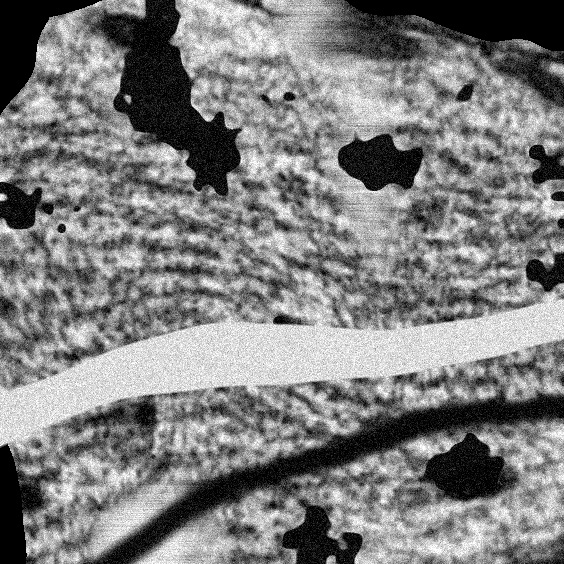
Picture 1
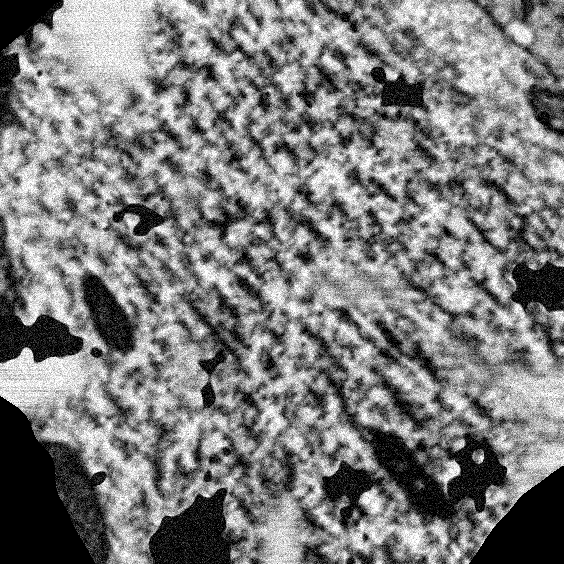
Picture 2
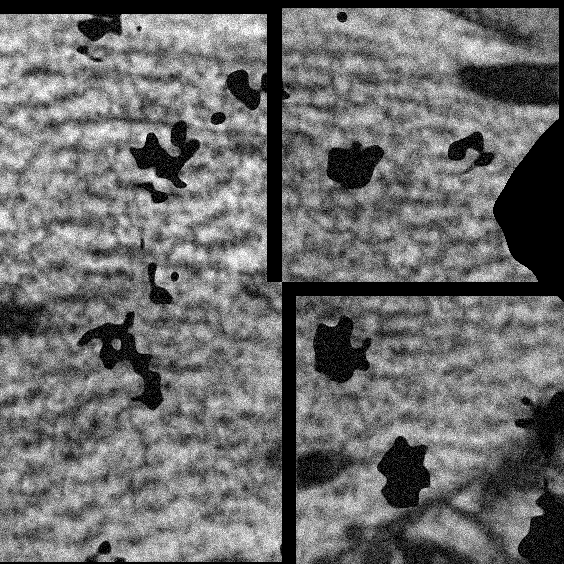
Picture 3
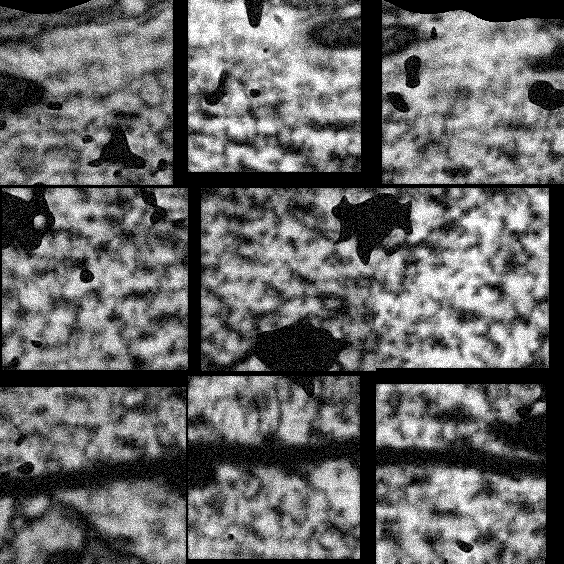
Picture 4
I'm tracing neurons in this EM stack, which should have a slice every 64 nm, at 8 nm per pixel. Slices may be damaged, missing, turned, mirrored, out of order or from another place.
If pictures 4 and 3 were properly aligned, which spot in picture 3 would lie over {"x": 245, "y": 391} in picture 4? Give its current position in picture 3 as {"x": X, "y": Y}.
{"x": 229, "y": 321}

